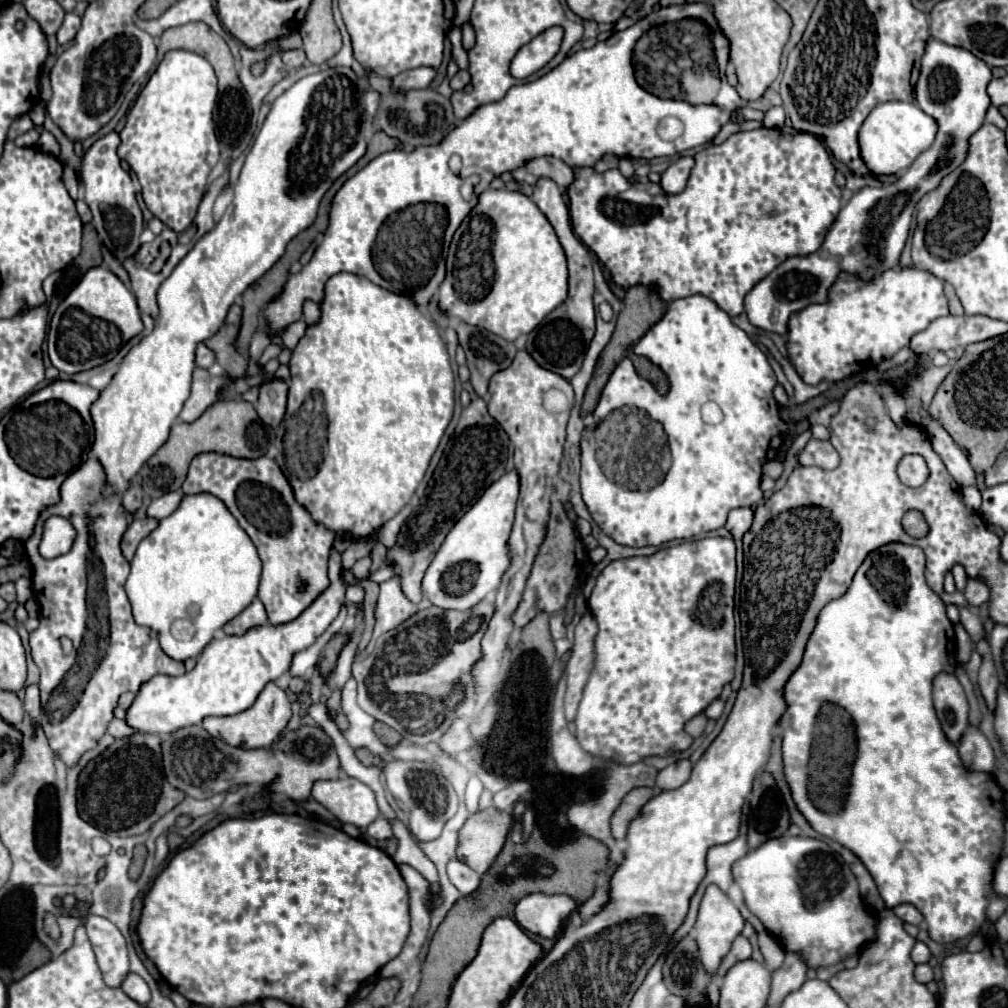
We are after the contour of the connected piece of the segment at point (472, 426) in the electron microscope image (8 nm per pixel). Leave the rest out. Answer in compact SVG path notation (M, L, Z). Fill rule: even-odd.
M473 398L471 404L463 408L455 434L451 436L447 454L433 472L431 488L427 486L425 504L419 506L419 510L407 518L397 536L397 544L387 550L387 564L393 564L395 572L399 570L397 576L401 578L403 594L413 604L419 604L423 598L423 574L435 558L435 552L441 548L449 530L483 496L483 492L505 474L507 444L509 438L505 430L497 424L497 420L489 416L487 404L481 398Z

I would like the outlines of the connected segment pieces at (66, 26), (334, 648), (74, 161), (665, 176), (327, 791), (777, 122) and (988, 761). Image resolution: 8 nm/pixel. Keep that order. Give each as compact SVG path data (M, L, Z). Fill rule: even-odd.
M67 12L67 14L65 14L63 24L61 24L59 32L57 32L57 44L59 44L59 46L63 46L63 44L71 42L71 40L75 38L75 34L77 34L79 26L81 26L81 18L79 18L77 14L73 14L73 12Z
M337 634L337 636L327 644L327 648L325 648L325 652L323 652L323 658L321 658L321 662L319 662L319 668L321 668L323 674L329 674L329 672L333 670L333 666L335 666L335 662L337 662L337 656L339 656L339 652L341 652L341 648L343 648L345 642L347 642L347 638L341 636L341 634Z
M46 111L45 121L43 123L44 129L52 133L60 144L59 160L65 166L73 166L77 182L79 182L79 170L81 170L81 156L77 156L74 150L74 144L66 137L66 135L57 127L51 120Z
M685 156L685 158L679 158L677 162L673 162L663 174L661 174L661 188L663 192L667 194L679 194L683 192L687 180L689 180L689 172L693 168L693 158Z
M355 778L319 780L311 796L343 824L367 828L379 816L373 790Z
M771 108L765 112L763 116L763 126L765 128L783 128L783 122L785 122L785 112L783 108Z
M971 726L959 740L959 754L969 770L983 770L989 774L995 774L995 756L989 740L985 734Z

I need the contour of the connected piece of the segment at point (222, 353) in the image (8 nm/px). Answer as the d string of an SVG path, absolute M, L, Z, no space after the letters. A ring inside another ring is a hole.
M235 304L235 306L231 306L221 330L205 342L215 352L217 362L223 366L223 370L231 378L245 378L247 376L247 360L235 348L239 328L241 328L241 306Z

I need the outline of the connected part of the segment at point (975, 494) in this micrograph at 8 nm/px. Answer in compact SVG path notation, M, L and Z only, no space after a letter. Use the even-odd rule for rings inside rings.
M967 486L967 488L961 490L961 494L963 494L963 502L967 504L967 508L977 512L979 506L981 506L981 492L979 492L979 488L977 486Z

